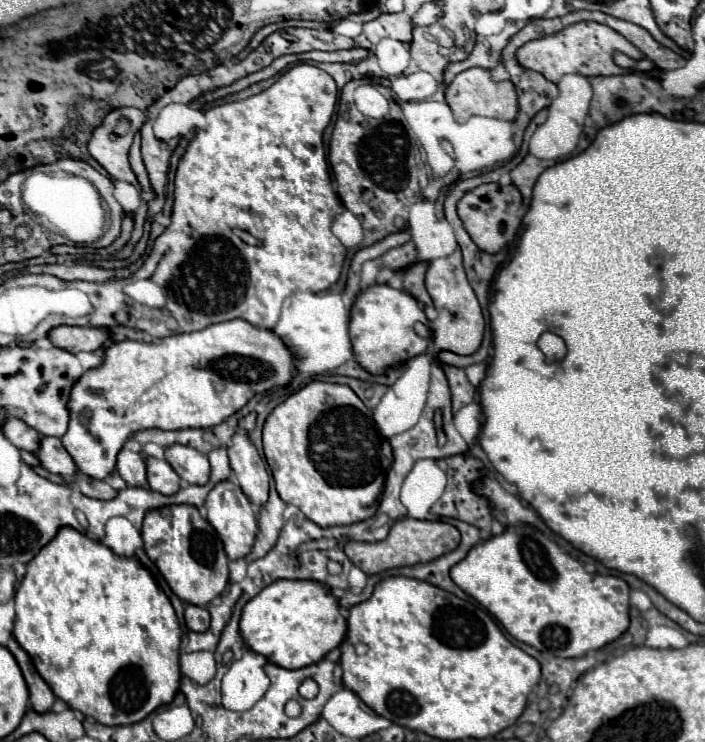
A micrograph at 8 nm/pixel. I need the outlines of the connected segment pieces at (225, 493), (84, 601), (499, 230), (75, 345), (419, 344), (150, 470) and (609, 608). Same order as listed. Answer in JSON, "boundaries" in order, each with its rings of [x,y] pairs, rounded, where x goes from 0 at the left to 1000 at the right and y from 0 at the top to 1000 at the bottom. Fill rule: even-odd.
{"boundaries":[[[[329,647],[309,650],[292,671],[292,687],[295,687],[295,704],[312,720],[323,752],[326,755],[346,752],[346,747],[352,747],[352,741],[357,739],[357,730],[363,725],[363,695],[360,695],[360,687],[355,682],[355,674],[340,660],[340,655],[332,652]]],[[[88,709],[79,717],[79,722],[37,760],[37,776],[31,779],[31,784],[28,784],[28,790],[23,795],[20,814],[23,822],[20,860],[43,881],[54,908],[71,922],[74,933],[82,941],[88,941],[102,957],[113,957],[119,965],[130,965],[142,976],[150,976],[150,978],[173,978],[173,976],[187,976],[187,973],[204,970],[227,949],[241,949],[244,941],[250,938],[252,925],[255,925],[255,895],[252,895],[252,887],[255,887],[255,854],[258,854],[255,838],[250,833],[250,825],[247,825],[238,803],[221,790],[218,779],[199,760],[196,752],[167,749],[153,736],[142,733],[139,728],[130,728],[122,720],[116,720],[116,717],[111,717],[111,714],[99,712],[99,709]]],[[[681,248],[652,267],[650,288],[652,288],[658,307],[664,310],[667,321],[675,326],[675,332],[687,340],[701,342],[729,321],[732,310],[738,307],[740,291],[746,288],[746,280],[740,278],[740,264],[729,248],[723,248],[723,251]]],[[[82,439],[82,442],[74,442],[68,447],[68,456],[77,466],[94,472],[94,474],[102,474],[102,477],[111,477],[116,472],[136,472],[142,469],[148,461],[153,461],[153,445],[148,442],[111,442],[111,439]]],[[[530,383],[508,394],[496,429],[496,458],[508,491],[528,504],[539,504],[553,493],[570,491],[584,480],[601,477],[610,466],[610,458],[596,456],[587,447],[587,434],[593,431],[604,431],[601,418],[596,415],[593,404],[576,391],[562,391],[550,383]]],[[[207,615],[207,642],[213,658],[227,666],[250,666],[255,660],[255,642],[233,620]]],[[[749,706],[718,712],[709,722],[698,722],[675,733],[658,755],[641,763],[638,779],[675,811],[681,811],[698,830],[704,830],[704,836],[718,846],[726,860],[794,887],[820,887],[840,876],[851,876],[862,865],[874,863],[894,838],[894,792],[882,779],[834,774],[820,755],[797,744],[789,730],[783,730],[766,714]]]]}

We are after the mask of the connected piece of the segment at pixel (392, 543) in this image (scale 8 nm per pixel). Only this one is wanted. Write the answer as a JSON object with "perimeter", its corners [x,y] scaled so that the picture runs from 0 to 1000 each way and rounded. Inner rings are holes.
{"perimeter":[[[567,698],[556,706],[550,722],[539,730],[491,730],[488,744],[502,763],[519,774],[536,774],[565,763],[584,763],[596,757],[610,757],[633,744],[641,744],[652,733],[652,717],[633,704]]]}

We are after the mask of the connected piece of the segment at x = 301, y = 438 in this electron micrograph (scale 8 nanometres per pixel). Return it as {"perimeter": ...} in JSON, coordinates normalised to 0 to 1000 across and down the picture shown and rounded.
{"perimeter":[[[443,512],[428,526],[411,531],[377,563],[372,580],[374,615],[386,633],[394,668],[428,687],[451,709],[488,709],[528,698],[545,658],[545,639],[553,631],[556,601],[536,582],[528,553],[491,518]]]}

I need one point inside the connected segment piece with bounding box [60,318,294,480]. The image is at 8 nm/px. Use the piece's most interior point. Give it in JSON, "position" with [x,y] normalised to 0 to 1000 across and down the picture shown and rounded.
{"position":[275,512]}

